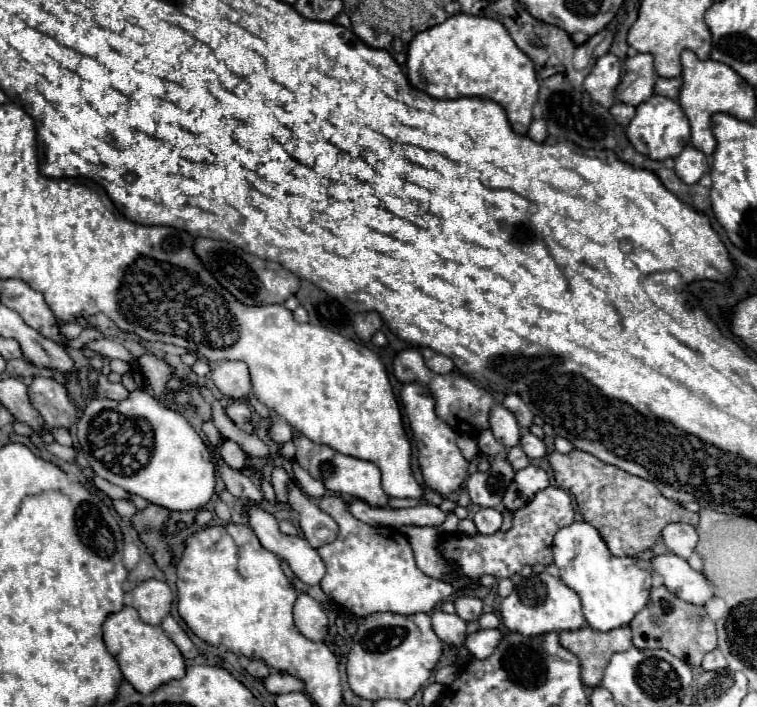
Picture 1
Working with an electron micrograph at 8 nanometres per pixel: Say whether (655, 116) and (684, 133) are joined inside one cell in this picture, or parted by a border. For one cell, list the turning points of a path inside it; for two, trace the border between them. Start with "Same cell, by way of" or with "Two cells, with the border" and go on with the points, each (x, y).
Same cell, by way of (676, 122)

